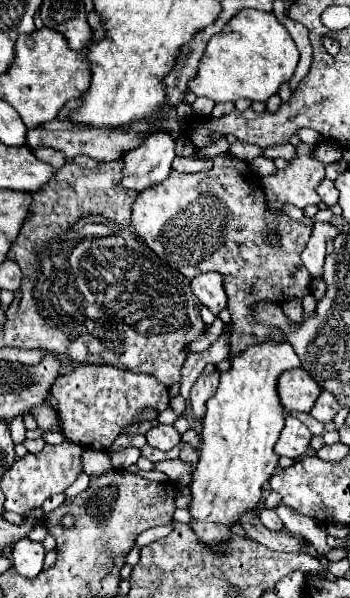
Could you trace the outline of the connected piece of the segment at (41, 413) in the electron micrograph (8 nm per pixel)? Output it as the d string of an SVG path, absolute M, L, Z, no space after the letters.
M35 408L33 416L35 416L41 430L45 430L45 432L57 432L59 430L59 418L57 418L55 410L51 410L51 408Z

